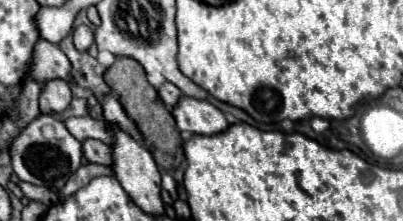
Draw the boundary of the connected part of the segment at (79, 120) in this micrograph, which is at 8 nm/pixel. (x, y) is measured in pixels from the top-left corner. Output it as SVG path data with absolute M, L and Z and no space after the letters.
M68 117L68 119L64 119L64 125L78 141L92 137L92 139L102 139L110 145L114 139L112 133L106 131L106 125L102 121L96 121L92 117Z

